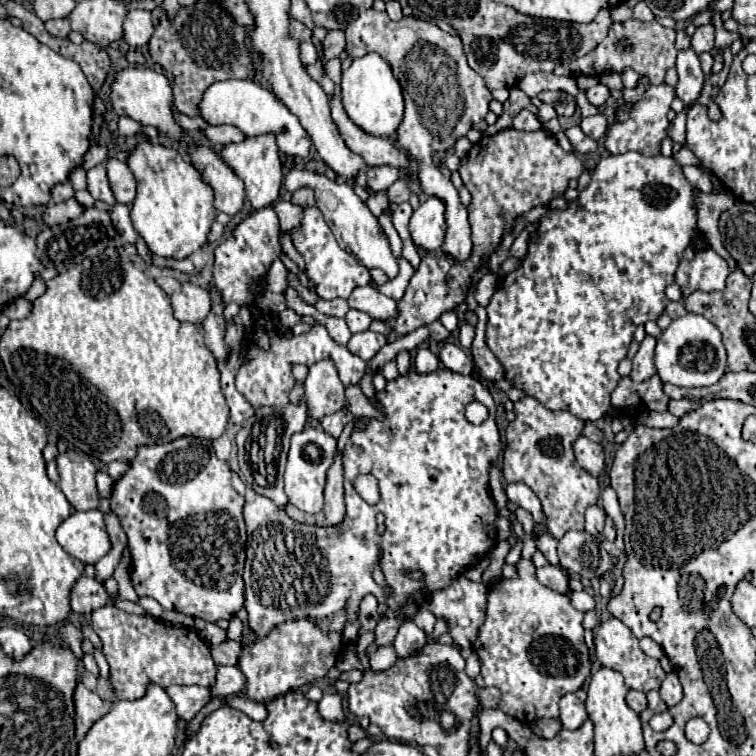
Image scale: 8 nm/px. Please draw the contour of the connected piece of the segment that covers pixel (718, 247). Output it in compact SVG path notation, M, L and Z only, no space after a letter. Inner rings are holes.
M723 190L719 194L713 194L713 192L711 194L703 194L703 192L699 192L697 204L699 204L699 212L697 212L699 230L705 234L709 246L729 264L729 268L737 270L737 262L725 250L721 234L719 234L719 228L717 228L721 212L725 212L727 208L731 208L735 204L735 196L731 192L727 192L727 190Z

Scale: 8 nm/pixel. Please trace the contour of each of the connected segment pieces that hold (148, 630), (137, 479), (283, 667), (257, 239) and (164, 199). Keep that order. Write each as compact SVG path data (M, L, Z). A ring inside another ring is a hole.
M105 606L91 614L91 626L103 640L103 654L111 666L111 686L119 700L135 700L145 694L145 688L149 682L155 682L163 688L169 688L173 684L199 684L199 686L213 686L215 684L215 662L209 654L209 646L199 638L199 634L191 628L175 628L167 626L151 616L141 618L135 614L129 614L117 606Z
M181 438L181 440L173 440L169 444L159 444L159 446L149 446L149 448L141 448L141 452L137 454L137 458L131 462L129 472L119 478L113 486L113 494L109 498L111 502L111 510L119 516L121 526L129 538L129 550L131 550L131 582L135 592L139 594L139 598L149 596L155 598L165 610L177 610L183 612L187 616L193 618L201 618L207 622L217 622L217 620L231 620L245 604L245 584L243 584L243 566L245 566L245 522L243 522L243 496L239 496L233 486L231 486L231 470L227 462L217 460L215 450L211 446L209 440L201 440L201 438Z
M311 618L277 624L267 636L243 646L239 654L237 668L245 676L247 696L255 702L269 702L289 690L297 690L319 678L325 678L325 674L337 664L337 658L341 654L341 636L341 632L321 630Z
M265 206L261 210L251 212L231 234L229 240L225 240L221 246L217 246L215 250L215 264L213 264L213 278L215 278L215 286L219 288L223 302L237 302L241 306L249 306L253 304L253 294L249 294L249 282L255 278L263 278L271 266L271 262L281 254L281 244L279 244L279 220L277 214L271 206Z
M147 140L131 152L127 164L137 180L137 198L131 208L131 220L149 250L161 258L183 260L203 248L217 210L213 204L213 188L201 180L201 174L175 150L155 146Z

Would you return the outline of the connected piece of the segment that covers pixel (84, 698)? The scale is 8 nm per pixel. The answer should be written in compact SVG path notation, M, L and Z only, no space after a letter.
M83 684L75 692L75 712L77 712L77 740L83 740L89 728L109 712L109 704L103 702L95 692L89 692Z

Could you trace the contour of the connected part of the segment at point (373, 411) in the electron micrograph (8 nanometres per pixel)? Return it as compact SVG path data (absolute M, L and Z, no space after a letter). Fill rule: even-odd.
M349 386L345 388L345 396L347 396L347 410L359 418L359 416L367 416L367 418L377 418L383 420L383 412L379 412L375 406L371 404L363 404L363 392L359 386Z

